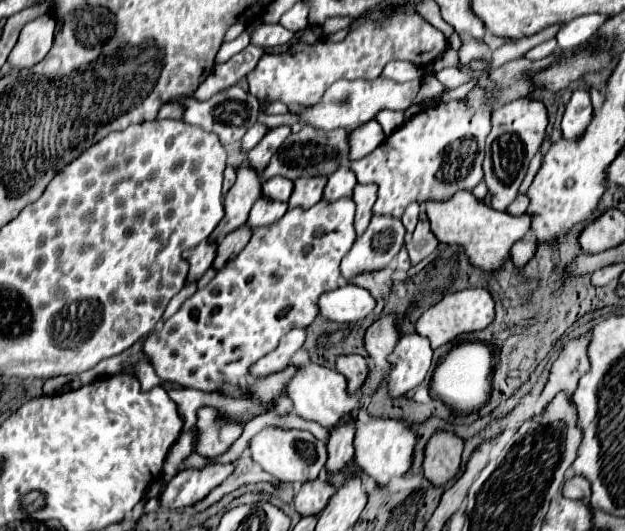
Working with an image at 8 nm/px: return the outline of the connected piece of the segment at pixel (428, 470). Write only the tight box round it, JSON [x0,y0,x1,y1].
[422,431,464,487]

